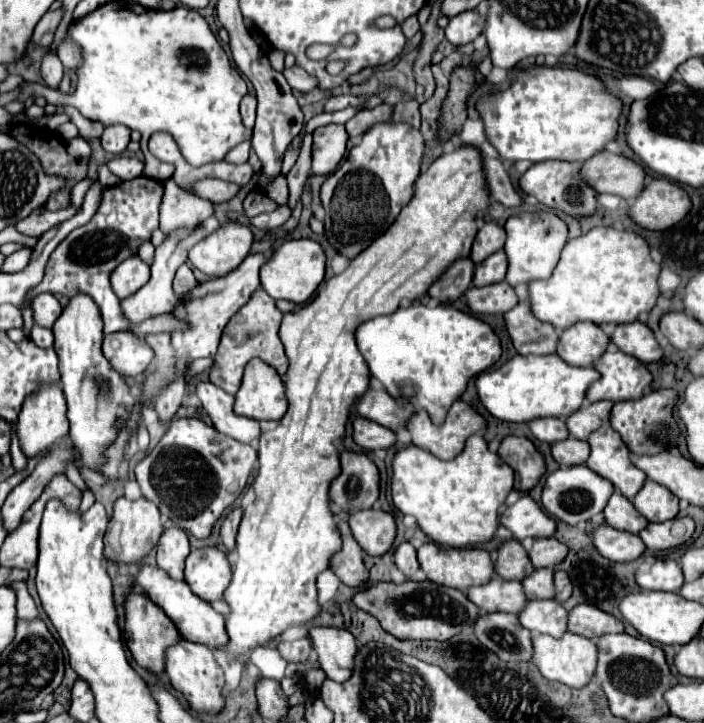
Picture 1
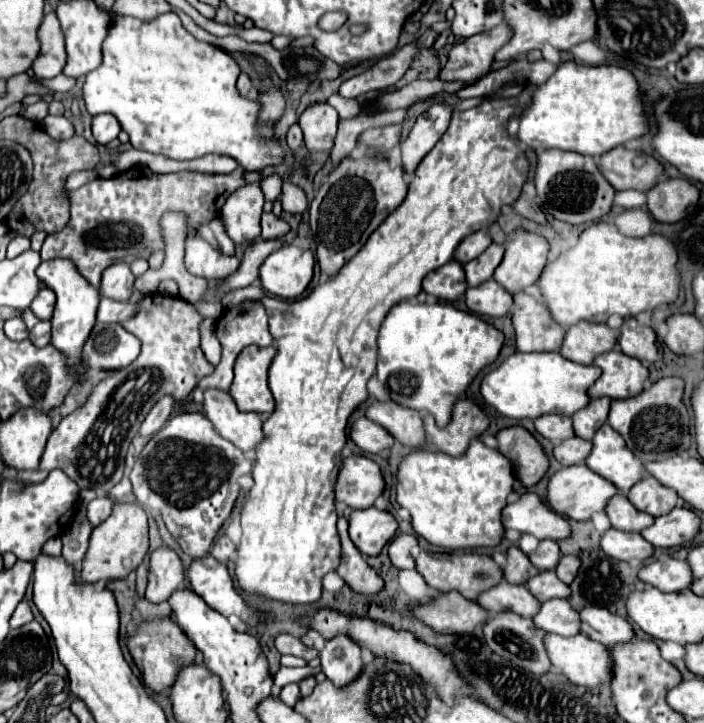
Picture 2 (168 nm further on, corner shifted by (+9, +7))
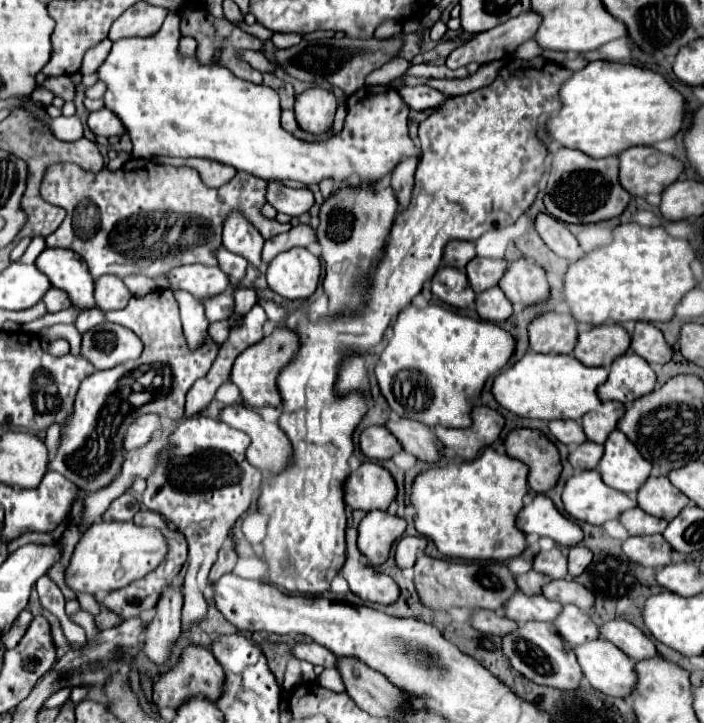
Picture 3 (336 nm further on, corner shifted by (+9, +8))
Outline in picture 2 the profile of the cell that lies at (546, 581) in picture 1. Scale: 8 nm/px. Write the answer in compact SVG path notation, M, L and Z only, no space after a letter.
M546 570L546 572L540 572L538 576L532 576L528 582L526 582L528 590L540 600L540 602L546 602L546 600L552 600L552 598L568 598L572 592L570 592L570 586L566 586L554 570Z

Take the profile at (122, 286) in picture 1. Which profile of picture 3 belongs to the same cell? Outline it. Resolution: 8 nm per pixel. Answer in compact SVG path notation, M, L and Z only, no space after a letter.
M104 275L96 281L94 299L96 299L96 307L104 311L112 311L112 309L122 309L124 305L128 305L128 301L132 299L132 293L124 287L122 277Z

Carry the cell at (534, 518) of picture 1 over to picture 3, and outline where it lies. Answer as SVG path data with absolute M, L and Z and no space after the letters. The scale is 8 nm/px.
M536 495L530 503L526 503L516 519L516 525L522 533L536 533L540 537L550 537L558 545L578 545L584 537L582 529L566 519L546 495Z

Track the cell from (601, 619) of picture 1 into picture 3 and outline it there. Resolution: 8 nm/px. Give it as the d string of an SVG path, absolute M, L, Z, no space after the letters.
M612 619L608 623L602 623L598 631L600 631L600 637L612 641L620 651L624 651L634 661L642 661L658 655L654 643L638 627L634 627L624 619L622 621Z

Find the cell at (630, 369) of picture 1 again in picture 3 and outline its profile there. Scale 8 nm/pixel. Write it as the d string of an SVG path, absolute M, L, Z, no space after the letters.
M626 353L614 359L608 381L598 387L598 397L602 401L620 401L630 405L638 397L650 393L654 387L654 369L642 357Z

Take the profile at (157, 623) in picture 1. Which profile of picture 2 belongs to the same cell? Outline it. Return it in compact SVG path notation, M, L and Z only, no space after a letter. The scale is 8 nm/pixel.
M168 618L154 620L150 624L148 622L138 624L132 638L128 640L128 648L130 648L130 654L136 662L136 666L142 672L146 686L152 688L154 692L164 692L164 690L172 688L178 672L182 668L186 668L188 664L192 664L196 660L196 654L198 654L192 640L178 628L178 624L174 624Z

